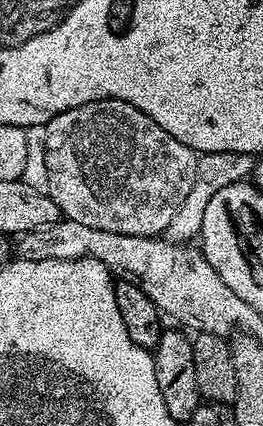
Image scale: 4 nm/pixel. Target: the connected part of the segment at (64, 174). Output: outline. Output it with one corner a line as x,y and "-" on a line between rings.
117,97
102,99
94,103
82,103
82,107
62,111
58,115
54,115
54,119
48,121
44,130
46,131
46,171
48,172
46,192
54,199
54,203
58,203
61,214
74,223
82,223
86,227
98,227
98,231
114,231
118,235
154,237
167,230
170,219
174,219
174,215
178,215
178,207
182,207
182,203
186,203
186,195
190,195
190,187
194,187
194,171
198,154
190,147
186,147
186,143
178,143
178,139
174,139
174,135
170,135
170,131
162,131
162,127
158,127
158,123
154,123
154,119
150,119
150,115
138,111
138,107

